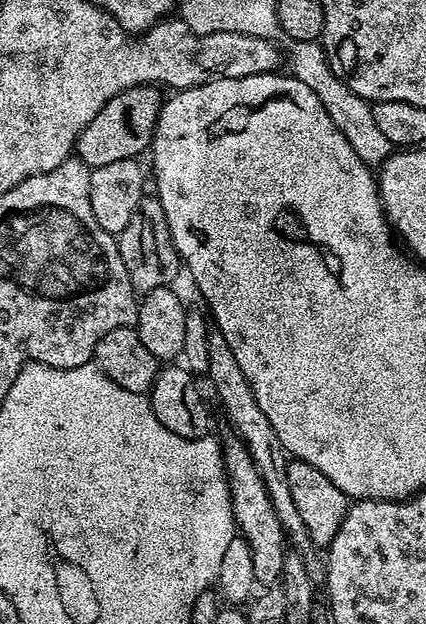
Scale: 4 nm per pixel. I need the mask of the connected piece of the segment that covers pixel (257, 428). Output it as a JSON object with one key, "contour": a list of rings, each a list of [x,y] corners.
{"contour":[[[211,328],[208,332],[208,368],[206,374],[214,385],[214,394],[226,412],[227,418],[234,425],[233,433],[241,438],[248,448],[260,476],[264,480],[264,488],[268,488],[268,496],[272,500],[272,508],[276,516],[280,516],[282,530],[285,531],[289,545],[299,552],[311,549],[308,528],[304,528],[304,520],[292,500],[292,491],[288,489],[286,463],[288,455],[283,450],[272,424],[268,424],[268,416],[260,412],[260,404],[256,404],[256,396],[248,384],[248,376],[244,376],[240,364],[236,364],[236,356],[232,356],[232,348],[228,348],[228,340],[224,340],[224,332]]]}

